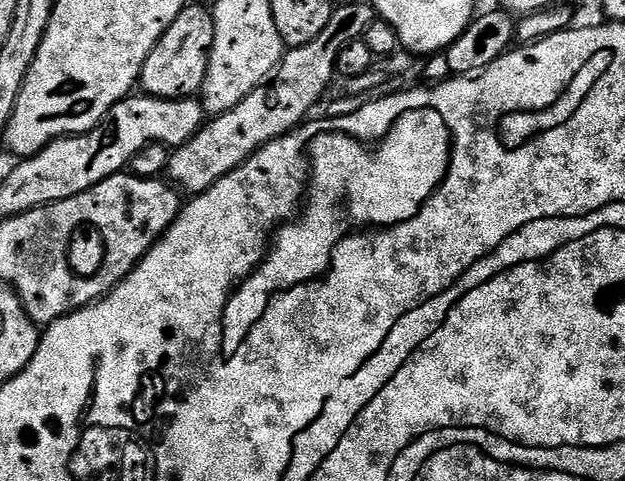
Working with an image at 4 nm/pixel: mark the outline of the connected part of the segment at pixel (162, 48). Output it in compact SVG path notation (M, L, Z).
M196 2L189 3L188 7L182 10L182 14L174 18L171 26L164 29L154 50L150 50L140 71L139 87L147 95L163 100L195 97L201 91L203 80L206 78L211 47L214 46L214 28L211 11Z

